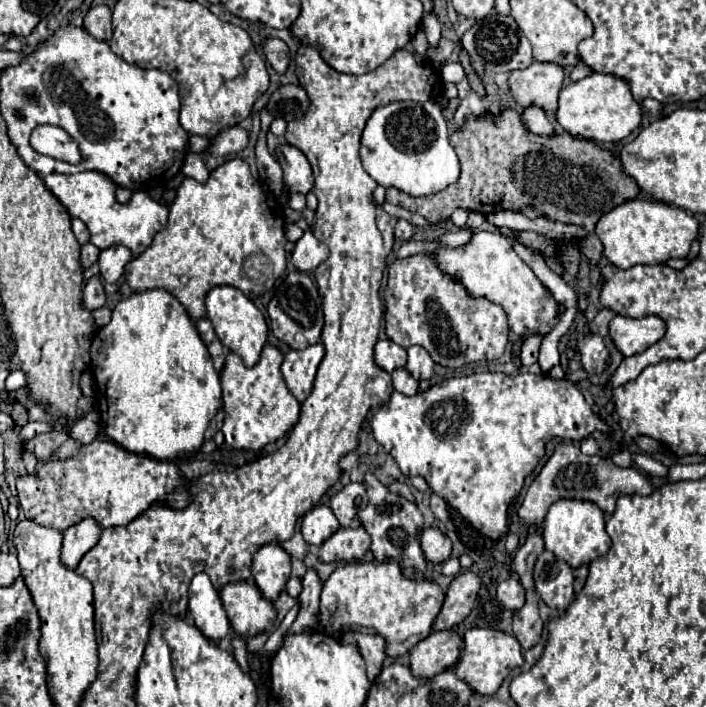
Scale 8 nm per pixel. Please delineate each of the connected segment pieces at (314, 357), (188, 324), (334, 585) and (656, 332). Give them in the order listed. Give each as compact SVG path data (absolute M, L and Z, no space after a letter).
M310 345L306 351L288 351L282 363L282 375L290 393L302 403L314 385L316 369L324 357L324 345Z
M150 289L122 299L112 311L112 321L94 335L90 355L108 439L132 453L164 461L202 447L210 411L222 405L220 377L194 321L172 293Z
M354 561L344 567L338 567L328 581L324 583L322 595L320 595L320 625L326 633L338 633L344 625L362 625L368 629L374 629L378 635L382 635L388 643L388 655L402 655L410 651L416 643L426 639L432 631L432 623L436 615L440 613L444 603L444 591L442 587L432 579L408 579L402 573L400 563L396 561Z
M616 315L610 321L610 337L624 357L646 351L650 345L660 341L666 333L666 323L658 315L646 315L632 319Z

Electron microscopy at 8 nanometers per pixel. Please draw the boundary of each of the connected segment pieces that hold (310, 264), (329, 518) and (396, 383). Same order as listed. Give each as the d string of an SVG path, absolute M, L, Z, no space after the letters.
M304 231L304 235L296 241L294 253L292 253L292 263L300 271L314 271L324 259L328 259L328 247L318 241L312 231Z
M316 505L304 515L302 521L302 537L308 545L320 547L334 531L338 531L340 523L334 517L332 509L328 505Z
M396 369L392 371L392 387L402 395L416 395L418 381L406 369Z

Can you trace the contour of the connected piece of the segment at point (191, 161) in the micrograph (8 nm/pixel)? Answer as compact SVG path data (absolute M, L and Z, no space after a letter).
M190 151L190 153L186 155L182 173L184 173L184 177L192 177L192 179L196 179L198 183L204 183L204 181L208 179L208 169L206 169L204 155Z

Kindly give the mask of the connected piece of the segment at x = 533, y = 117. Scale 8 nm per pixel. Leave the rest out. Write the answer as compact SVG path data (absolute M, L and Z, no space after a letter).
M538 105L526 107L524 113L522 113L522 117L524 117L526 127L528 127L532 133L536 133L536 135L552 135L552 133L554 133L550 121L546 119L544 111L542 111Z

